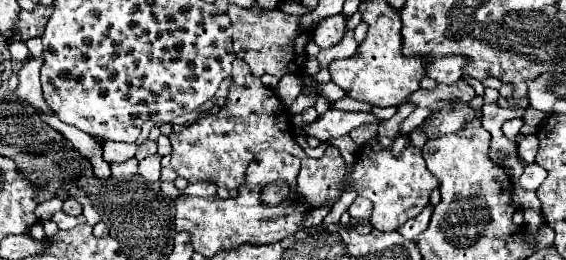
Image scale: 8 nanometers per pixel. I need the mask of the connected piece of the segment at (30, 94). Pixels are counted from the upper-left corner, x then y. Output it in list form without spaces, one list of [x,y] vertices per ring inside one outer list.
[[[28,58],[28,62],[18,72],[20,86],[18,86],[16,94],[26,96],[26,102],[30,102],[32,106],[36,106],[42,112],[52,116],[50,108],[46,106],[46,102],[42,98],[42,88],[40,88],[40,68],[42,68],[42,64],[44,64],[44,58]]]

